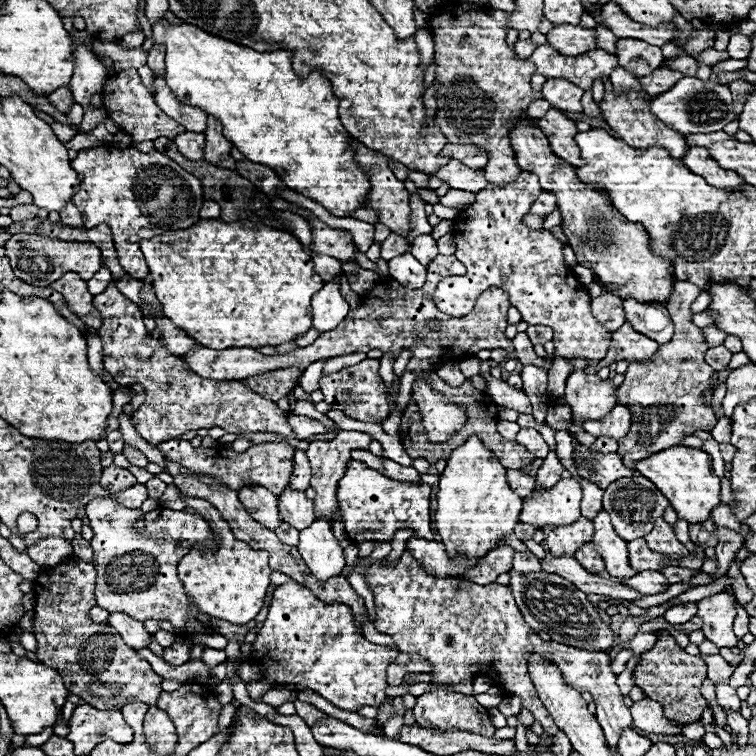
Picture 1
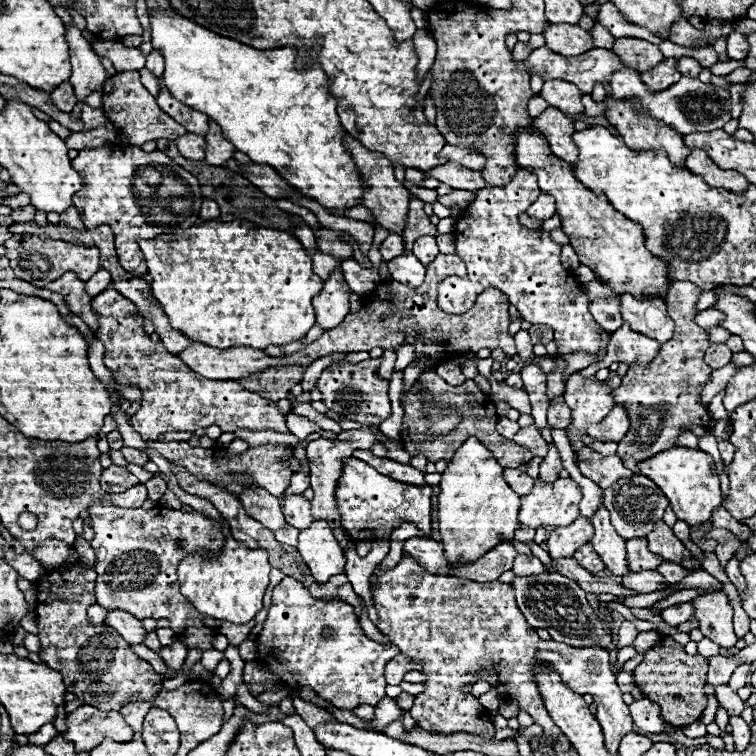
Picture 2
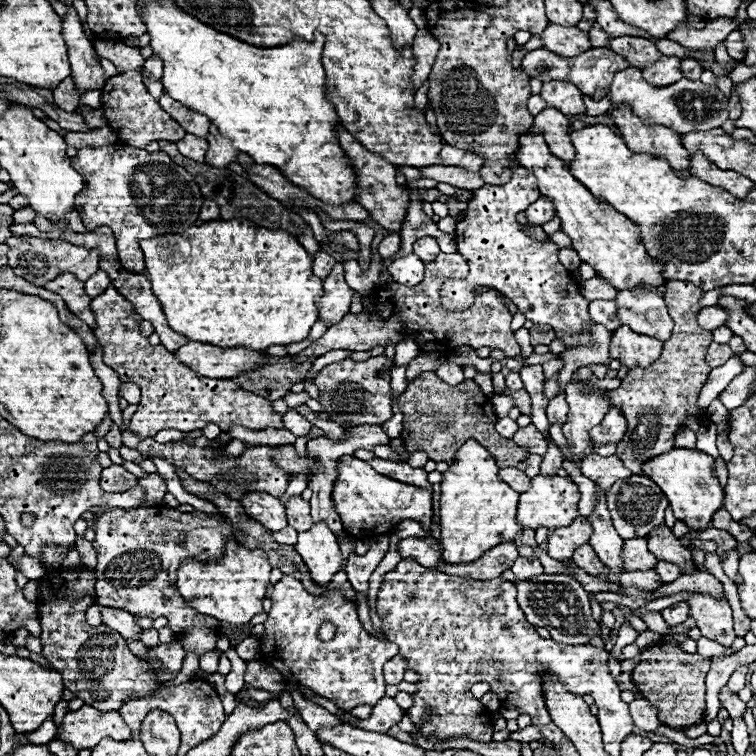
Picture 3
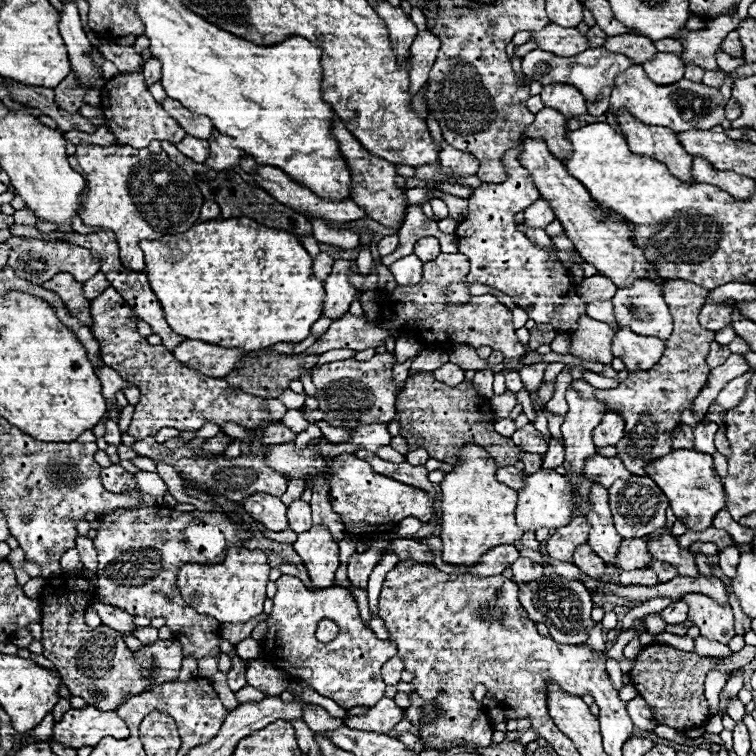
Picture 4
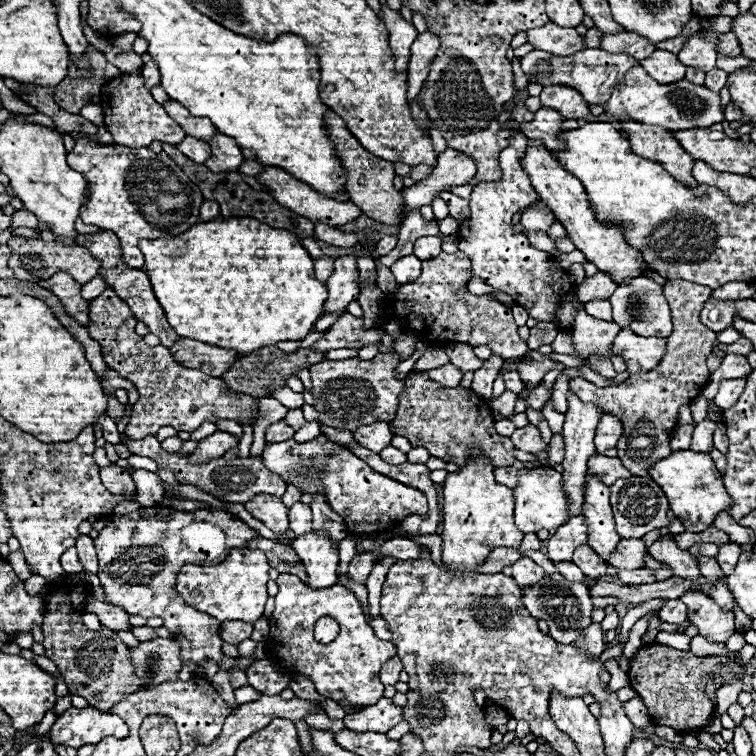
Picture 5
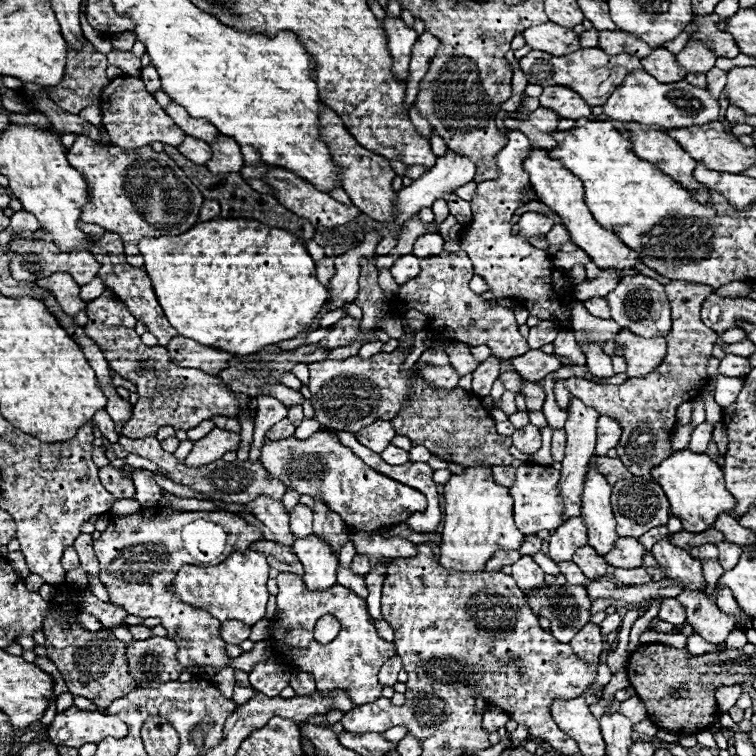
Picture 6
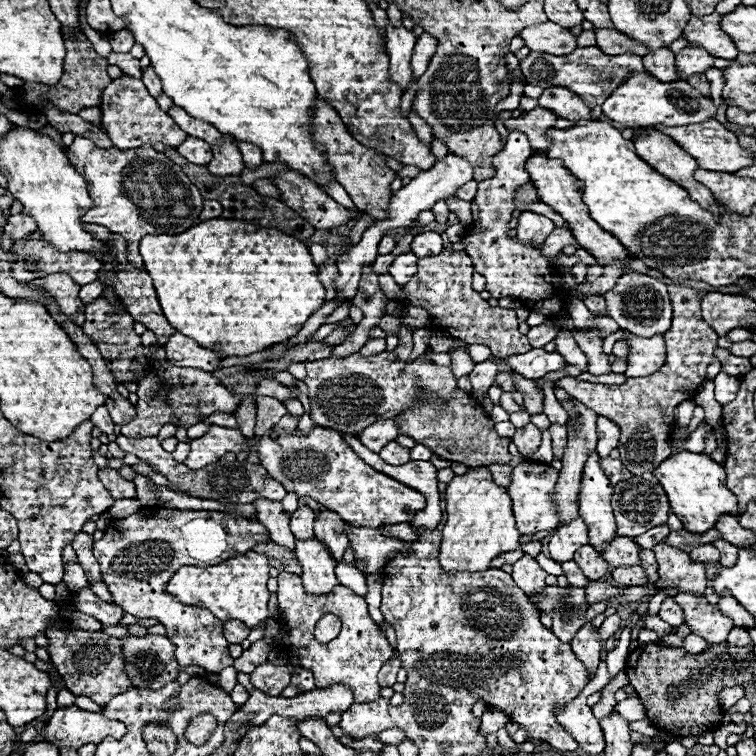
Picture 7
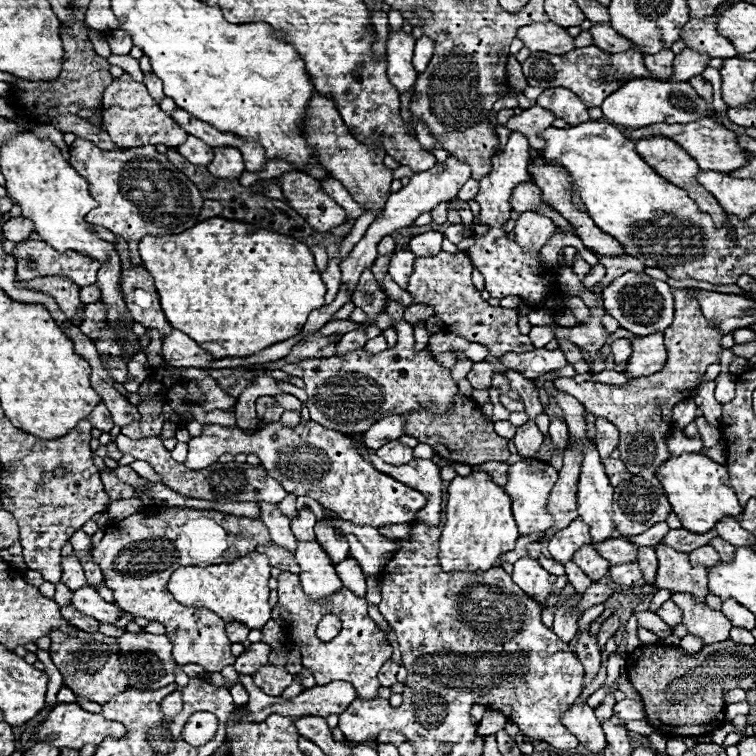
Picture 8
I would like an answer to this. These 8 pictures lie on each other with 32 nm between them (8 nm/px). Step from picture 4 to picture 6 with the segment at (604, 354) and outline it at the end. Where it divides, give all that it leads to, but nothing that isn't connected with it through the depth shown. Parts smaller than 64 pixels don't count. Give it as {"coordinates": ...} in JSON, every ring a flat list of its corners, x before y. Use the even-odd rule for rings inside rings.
{"coordinates":[[574,300,572,308,572,331,579,348,583,343,600,342,600,346,606,344,614,334,618,334,622,328,610,320,610,318,597,318,588,313,583,302]]}

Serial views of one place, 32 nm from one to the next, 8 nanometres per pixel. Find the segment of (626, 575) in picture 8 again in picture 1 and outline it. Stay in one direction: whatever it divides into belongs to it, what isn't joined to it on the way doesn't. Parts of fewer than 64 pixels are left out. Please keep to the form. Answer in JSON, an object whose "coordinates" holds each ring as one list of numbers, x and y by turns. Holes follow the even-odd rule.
{"coordinates":[[644,570,644,572,638,572,634,576,630,576,628,580,624,580,624,586,628,588,634,588,642,594,658,594,658,592,664,592,668,590,668,580,656,572,656,570]]}

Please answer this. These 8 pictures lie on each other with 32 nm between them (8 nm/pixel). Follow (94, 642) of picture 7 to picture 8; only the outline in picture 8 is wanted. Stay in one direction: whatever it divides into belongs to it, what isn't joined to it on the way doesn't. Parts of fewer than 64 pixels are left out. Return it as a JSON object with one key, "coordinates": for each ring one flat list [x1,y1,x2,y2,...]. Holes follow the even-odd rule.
{"coordinates":[[52,632,52,646,50,656,64,676,64,684,72,688,72,692,80,698,88,698,90,702,106,704,112,696,124,692,128,688,128,678,120,676,120,658,116,640,110,636,92,636,88,632,80,632,76,640,68,640,68,636,60,636,60,632]]}

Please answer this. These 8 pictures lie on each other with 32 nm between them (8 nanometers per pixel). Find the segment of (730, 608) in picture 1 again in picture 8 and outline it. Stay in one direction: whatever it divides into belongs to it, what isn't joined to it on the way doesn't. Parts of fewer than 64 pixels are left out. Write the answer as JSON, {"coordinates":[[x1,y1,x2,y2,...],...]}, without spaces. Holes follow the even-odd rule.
{"coordinates":[[672,594,670,600,676,606,680,606,680,610,682,610,682,624,686,626,688,634,700,638,704,644,722,642,722,640,728,638,728,632,730,632,732,624,722,612,710,610,704,604,696,604,690,596]]}

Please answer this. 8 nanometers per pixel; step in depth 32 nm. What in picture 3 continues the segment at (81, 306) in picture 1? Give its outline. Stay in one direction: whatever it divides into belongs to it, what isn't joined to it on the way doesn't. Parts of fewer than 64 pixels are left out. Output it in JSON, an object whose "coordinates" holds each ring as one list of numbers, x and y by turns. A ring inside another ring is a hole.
{"coordinates":[[60,274,60,276,56,276,56,280,44,284,44,288,60,294,64,298,68,310,74,316,78,316,84,324,94,328,94,316,92,316,92,310,90,310,90,298,86,296,84,284,80,284,80,280,76,280,72,274]]}

